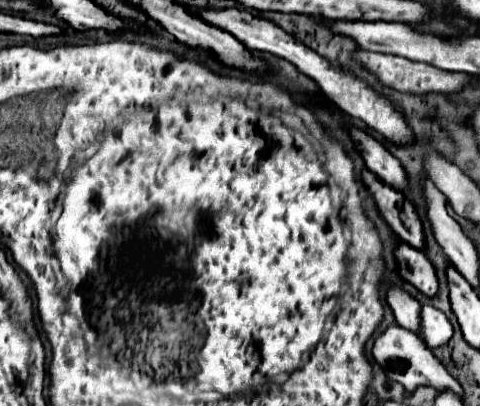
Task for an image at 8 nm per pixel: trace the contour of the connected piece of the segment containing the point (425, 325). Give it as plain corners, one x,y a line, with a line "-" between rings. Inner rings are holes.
424,304
420,310
420,334
428,348
436,348
452,338
452,326
444,312
430,304

